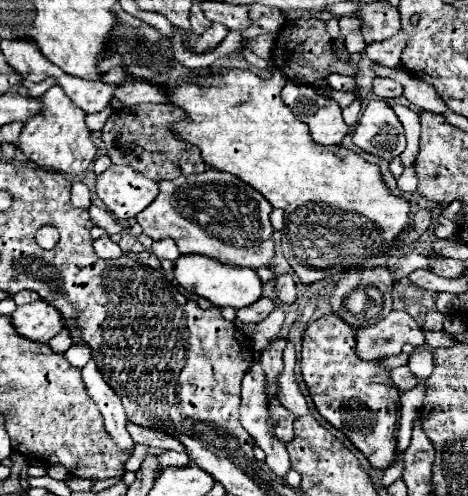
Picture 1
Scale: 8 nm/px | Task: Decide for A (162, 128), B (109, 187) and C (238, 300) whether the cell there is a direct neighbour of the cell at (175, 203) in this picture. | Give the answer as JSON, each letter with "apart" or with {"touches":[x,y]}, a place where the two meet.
{"A":{"touches":[183,175]},"B":{"touches":[150,202]},"C":{"touches":[219,260]}}

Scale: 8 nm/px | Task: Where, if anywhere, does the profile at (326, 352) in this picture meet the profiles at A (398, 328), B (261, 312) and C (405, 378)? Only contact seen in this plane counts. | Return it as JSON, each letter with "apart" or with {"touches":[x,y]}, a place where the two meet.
{"A":{"touches":[355,351]},"B":"apart","C":{"touches":[391,382]}}

